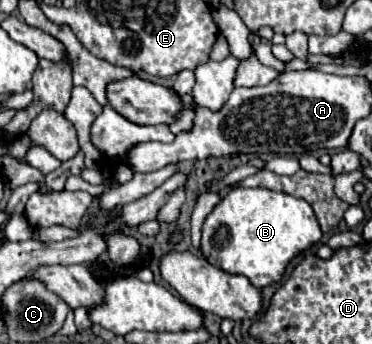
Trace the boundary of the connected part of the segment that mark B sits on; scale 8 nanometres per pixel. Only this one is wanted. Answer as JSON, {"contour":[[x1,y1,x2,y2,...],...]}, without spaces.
{"contour":[[234,188,204,220,202,254,224,272,242,274,264,288,280,282,288,264,320,238,320,224,306,200,266,188]]}

